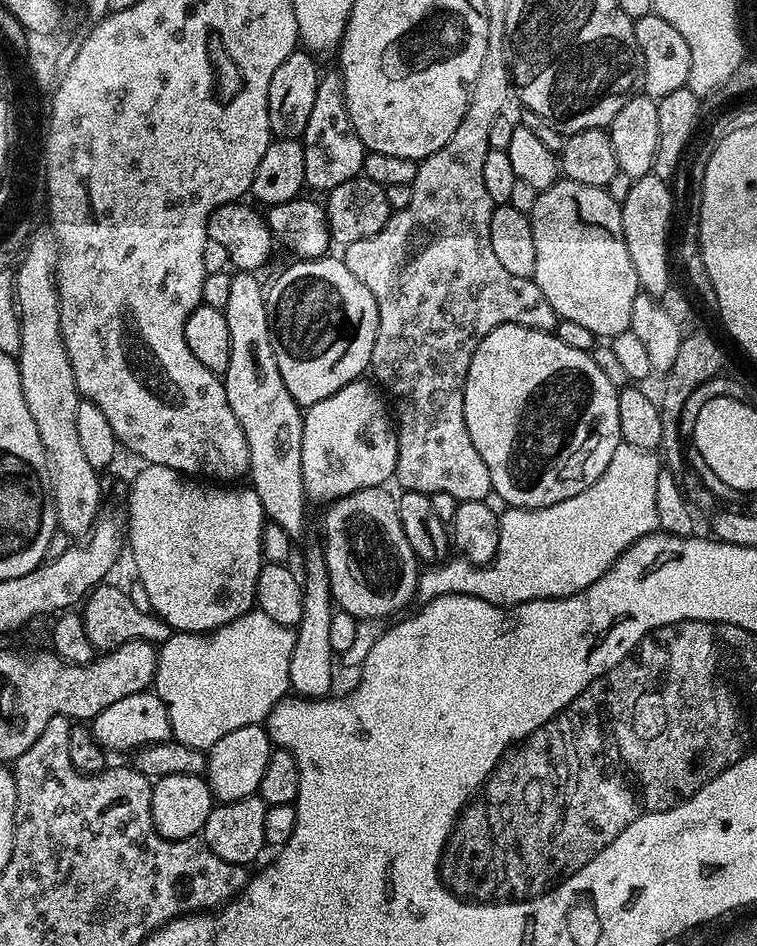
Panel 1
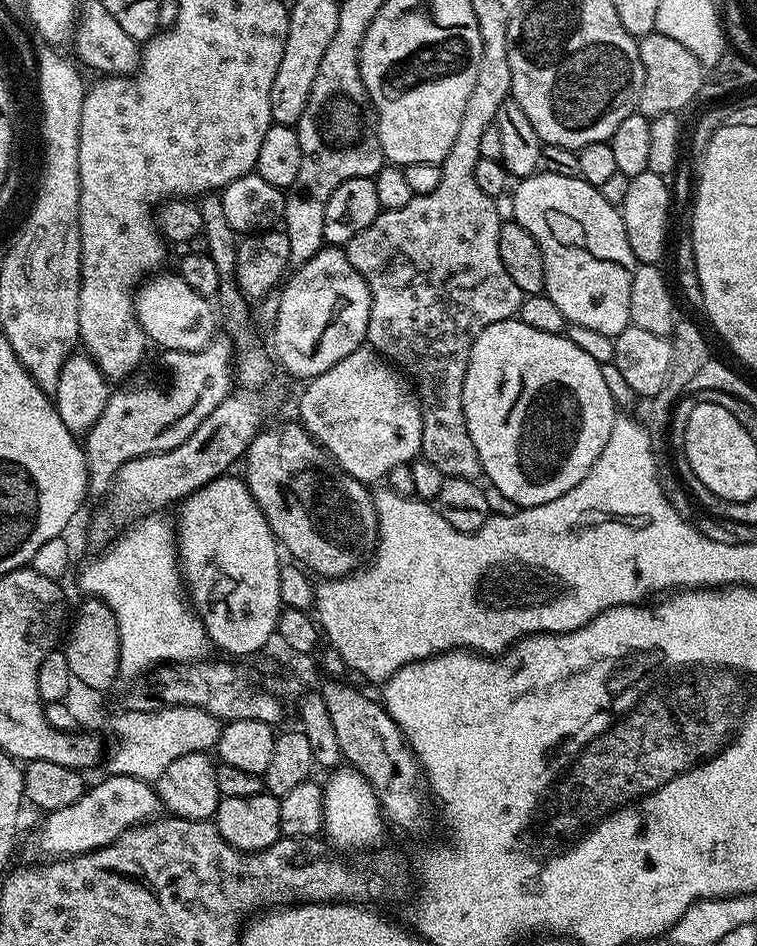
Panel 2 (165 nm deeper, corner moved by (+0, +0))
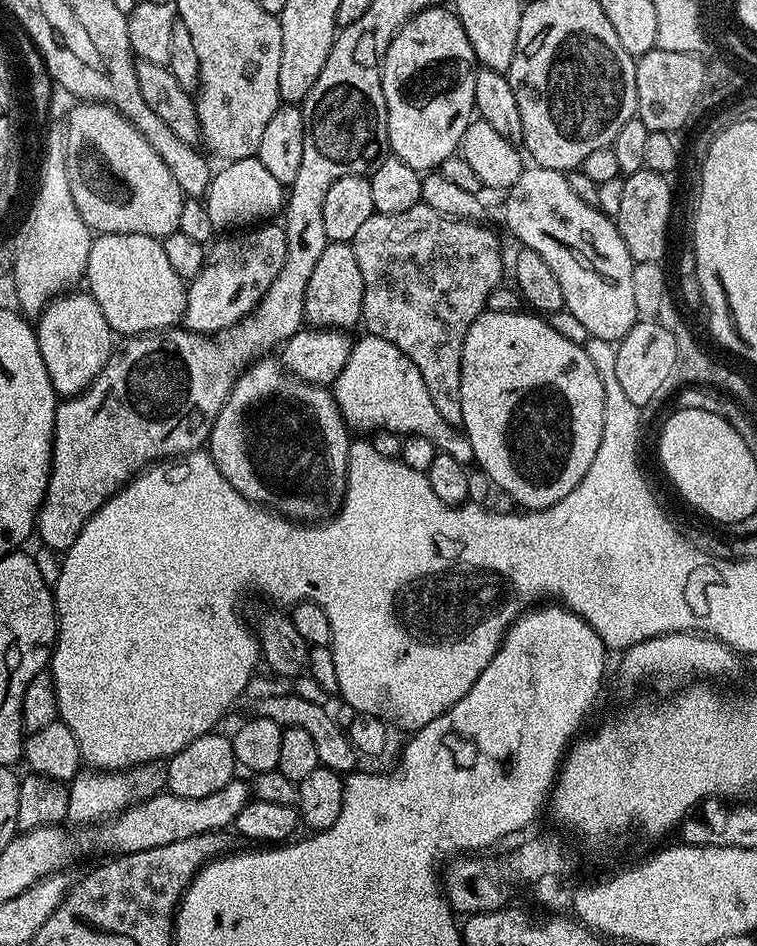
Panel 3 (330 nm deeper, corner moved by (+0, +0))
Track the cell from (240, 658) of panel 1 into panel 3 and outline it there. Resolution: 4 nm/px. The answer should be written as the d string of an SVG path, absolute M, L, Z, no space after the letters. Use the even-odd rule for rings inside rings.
M156 762L118 772L82 770L68 784L68 797L70 798L68 820L71 823L91 825L105 818L115 817L125 808L129 808L132 804L139 804L141 800L148 800L156 793L165 791L165 788L165 773L161 765Z

